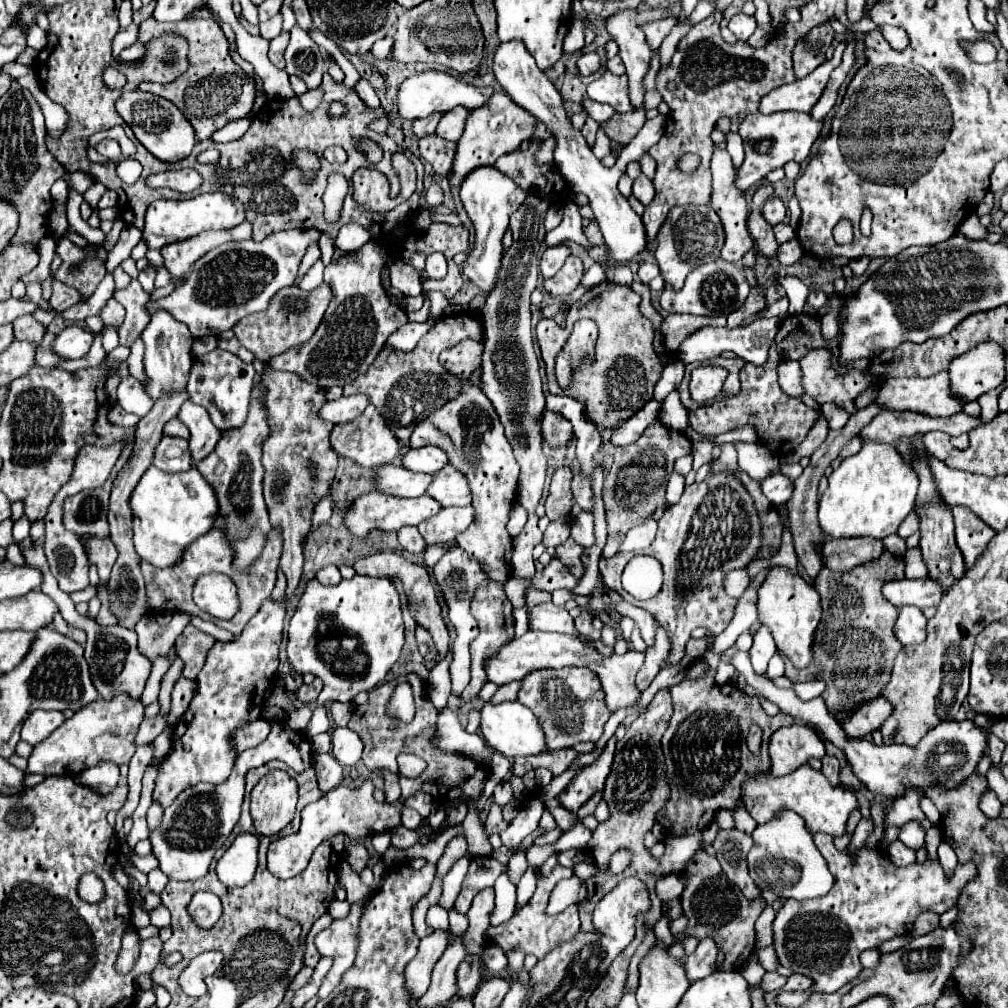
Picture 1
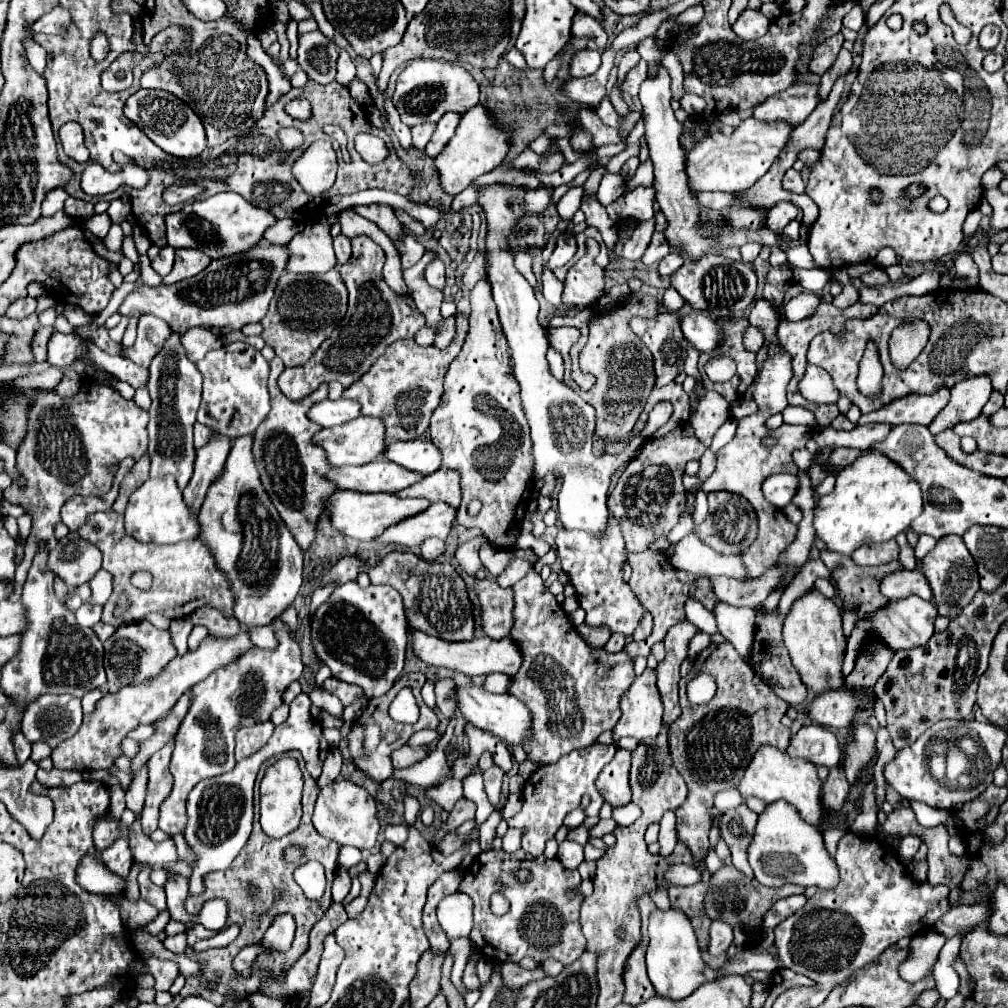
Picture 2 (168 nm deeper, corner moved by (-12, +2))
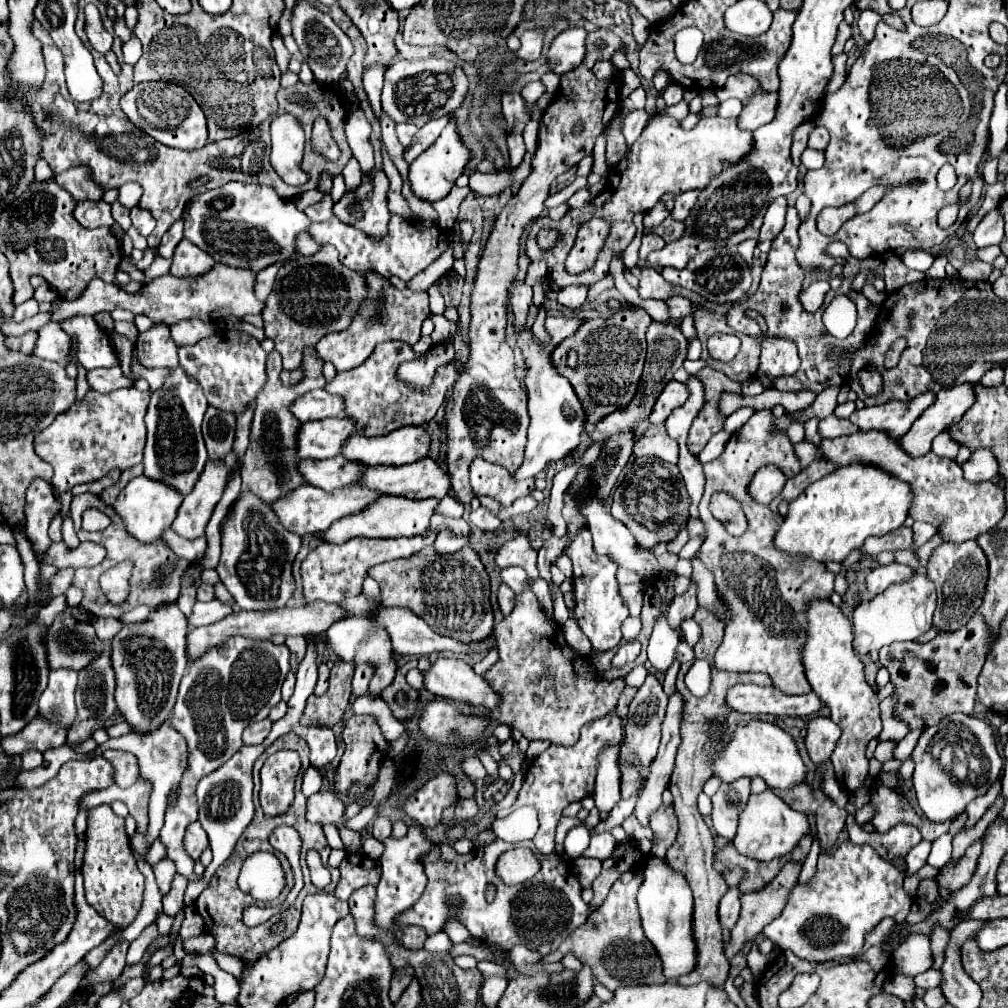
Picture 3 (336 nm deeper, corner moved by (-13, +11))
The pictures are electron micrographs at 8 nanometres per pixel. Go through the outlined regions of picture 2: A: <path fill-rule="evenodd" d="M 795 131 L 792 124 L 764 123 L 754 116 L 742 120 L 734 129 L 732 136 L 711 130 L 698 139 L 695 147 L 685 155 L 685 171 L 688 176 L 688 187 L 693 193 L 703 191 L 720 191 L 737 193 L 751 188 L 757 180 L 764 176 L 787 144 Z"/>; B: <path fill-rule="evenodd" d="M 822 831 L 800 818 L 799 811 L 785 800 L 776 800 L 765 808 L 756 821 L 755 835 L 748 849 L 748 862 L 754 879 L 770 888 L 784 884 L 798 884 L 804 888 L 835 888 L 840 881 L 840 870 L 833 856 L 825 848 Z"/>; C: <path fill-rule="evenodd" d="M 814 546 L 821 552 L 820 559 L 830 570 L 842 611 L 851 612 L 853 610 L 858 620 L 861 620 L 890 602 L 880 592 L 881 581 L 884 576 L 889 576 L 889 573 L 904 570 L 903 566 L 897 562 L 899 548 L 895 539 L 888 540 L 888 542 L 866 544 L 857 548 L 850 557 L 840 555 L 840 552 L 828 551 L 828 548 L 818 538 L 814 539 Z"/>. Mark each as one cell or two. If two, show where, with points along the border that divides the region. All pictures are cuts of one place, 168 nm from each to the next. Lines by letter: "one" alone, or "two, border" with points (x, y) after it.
A: one
B: one
C: two, border (851, 557), (858, 565), (881, 565), (893, 560), (896, 561)

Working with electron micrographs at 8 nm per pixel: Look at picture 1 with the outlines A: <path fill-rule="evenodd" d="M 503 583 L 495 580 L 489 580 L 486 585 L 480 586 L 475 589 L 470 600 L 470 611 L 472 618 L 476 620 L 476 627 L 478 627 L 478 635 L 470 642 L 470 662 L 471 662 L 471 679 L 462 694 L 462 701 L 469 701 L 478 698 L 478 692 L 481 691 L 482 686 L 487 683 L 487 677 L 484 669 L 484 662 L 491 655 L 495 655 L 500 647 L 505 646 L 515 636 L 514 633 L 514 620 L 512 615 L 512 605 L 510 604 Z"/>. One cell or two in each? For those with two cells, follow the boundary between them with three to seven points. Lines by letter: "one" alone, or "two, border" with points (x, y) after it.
A: one

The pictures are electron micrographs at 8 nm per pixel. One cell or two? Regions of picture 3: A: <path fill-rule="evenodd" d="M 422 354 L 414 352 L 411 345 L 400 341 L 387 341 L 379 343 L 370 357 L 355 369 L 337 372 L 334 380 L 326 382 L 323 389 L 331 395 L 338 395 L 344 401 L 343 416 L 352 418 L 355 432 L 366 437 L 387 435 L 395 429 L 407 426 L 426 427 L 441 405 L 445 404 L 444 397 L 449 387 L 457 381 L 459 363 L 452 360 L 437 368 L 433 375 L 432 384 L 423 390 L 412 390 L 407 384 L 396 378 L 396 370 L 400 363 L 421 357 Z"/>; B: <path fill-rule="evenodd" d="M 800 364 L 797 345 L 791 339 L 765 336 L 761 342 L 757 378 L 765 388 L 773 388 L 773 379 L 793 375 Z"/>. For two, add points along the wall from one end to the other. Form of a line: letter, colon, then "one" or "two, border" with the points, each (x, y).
A: one
B: one

